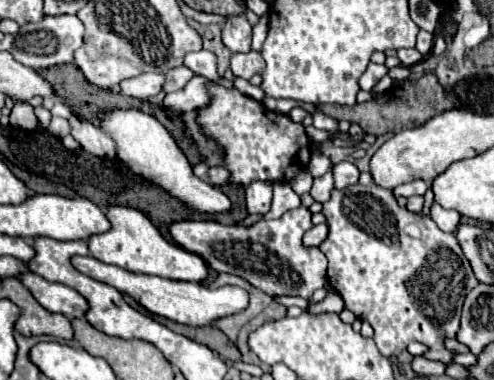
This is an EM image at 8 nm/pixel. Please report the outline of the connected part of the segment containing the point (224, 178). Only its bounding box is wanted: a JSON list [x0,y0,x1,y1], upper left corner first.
[206,166,228,186]

